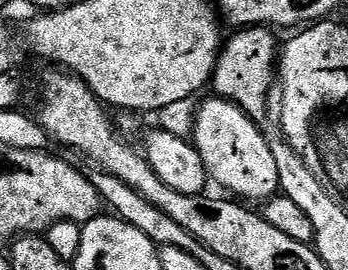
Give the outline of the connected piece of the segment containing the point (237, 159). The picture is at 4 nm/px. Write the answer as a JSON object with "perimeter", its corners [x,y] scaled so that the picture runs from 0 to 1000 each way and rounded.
{"perimeter":[[[621,352],[603,363],[603,374],[575,378],[549,519],[583,589],[609,681],[638,685],[649,719],[681,737],[710,730],[739,737],[744,752],[770,744],[807,696],[802,619],[790,619],[773,507],[750,496],[753,467],[713,433],[675,378]]]}

